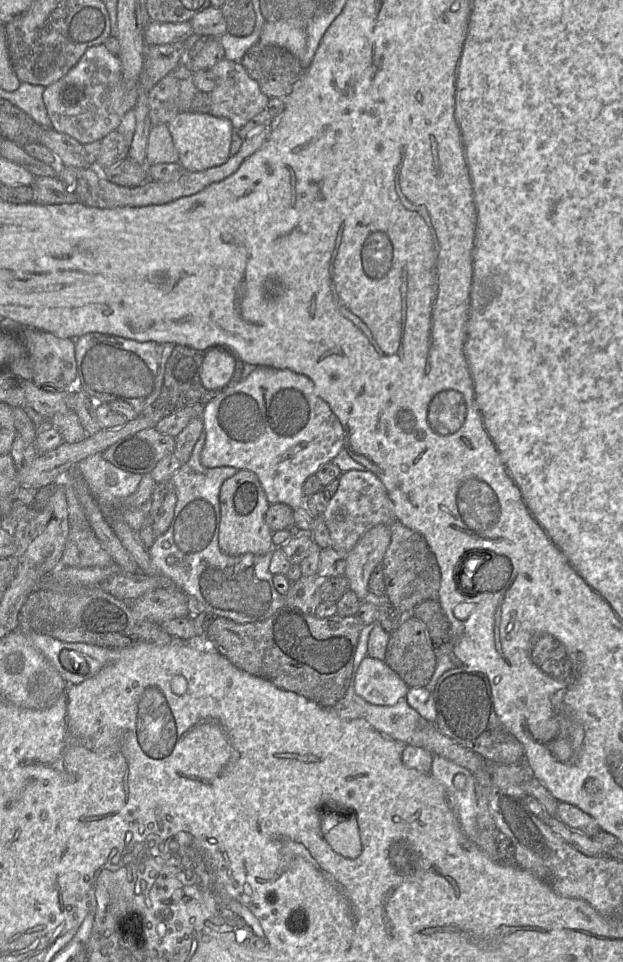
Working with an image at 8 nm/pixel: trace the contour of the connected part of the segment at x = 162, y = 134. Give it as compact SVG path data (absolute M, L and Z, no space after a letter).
M162 123L152 126L148 136L145 159L146 165L179 162L179 154L167 124Z

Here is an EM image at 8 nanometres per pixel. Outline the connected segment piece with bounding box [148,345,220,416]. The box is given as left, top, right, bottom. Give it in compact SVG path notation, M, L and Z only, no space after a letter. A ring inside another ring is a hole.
M176 345L165 366L161 392L148 410L157 411L168 416L186 406L196 403L206 405L209 401L216 398L220 391L207 389L200 378L200 368L204 355L205 351L184 345Z

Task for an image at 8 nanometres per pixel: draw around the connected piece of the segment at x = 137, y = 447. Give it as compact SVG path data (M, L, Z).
M148 428L118 440L102 456L119 469L145 475L166 455L174 452L175 444L175 437Z

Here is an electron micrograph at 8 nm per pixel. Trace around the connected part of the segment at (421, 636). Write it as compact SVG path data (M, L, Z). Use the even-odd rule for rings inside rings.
M414 617L404 620L390 633L384 661L408 687L428 685L435 672L437 656L426 625Z

